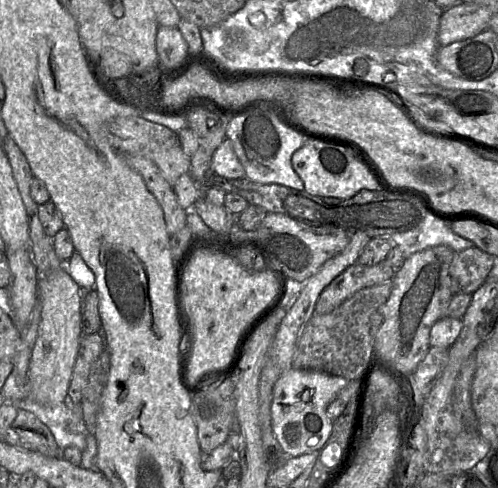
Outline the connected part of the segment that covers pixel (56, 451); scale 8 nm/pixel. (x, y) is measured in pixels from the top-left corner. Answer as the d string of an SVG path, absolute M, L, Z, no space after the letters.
M19 410L11 427L22 439L22 445L45 456L58 457L61 451L49 428L33 413Z

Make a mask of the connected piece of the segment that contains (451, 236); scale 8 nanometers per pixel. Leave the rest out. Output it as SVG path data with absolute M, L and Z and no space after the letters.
M430 213L414 229L393 234L390 239L405 258L434 246L447 246L455 252L474 247L473 242L454 233L449 222Z

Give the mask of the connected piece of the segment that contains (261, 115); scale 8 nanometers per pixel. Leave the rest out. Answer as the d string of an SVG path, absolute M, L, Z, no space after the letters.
M262 104L231 118L226 139L232 141L247 179L258 184L277 184L298 192L304 191L304 183L293 169L291 158L293 153L311 138L295 127L279 106Z

